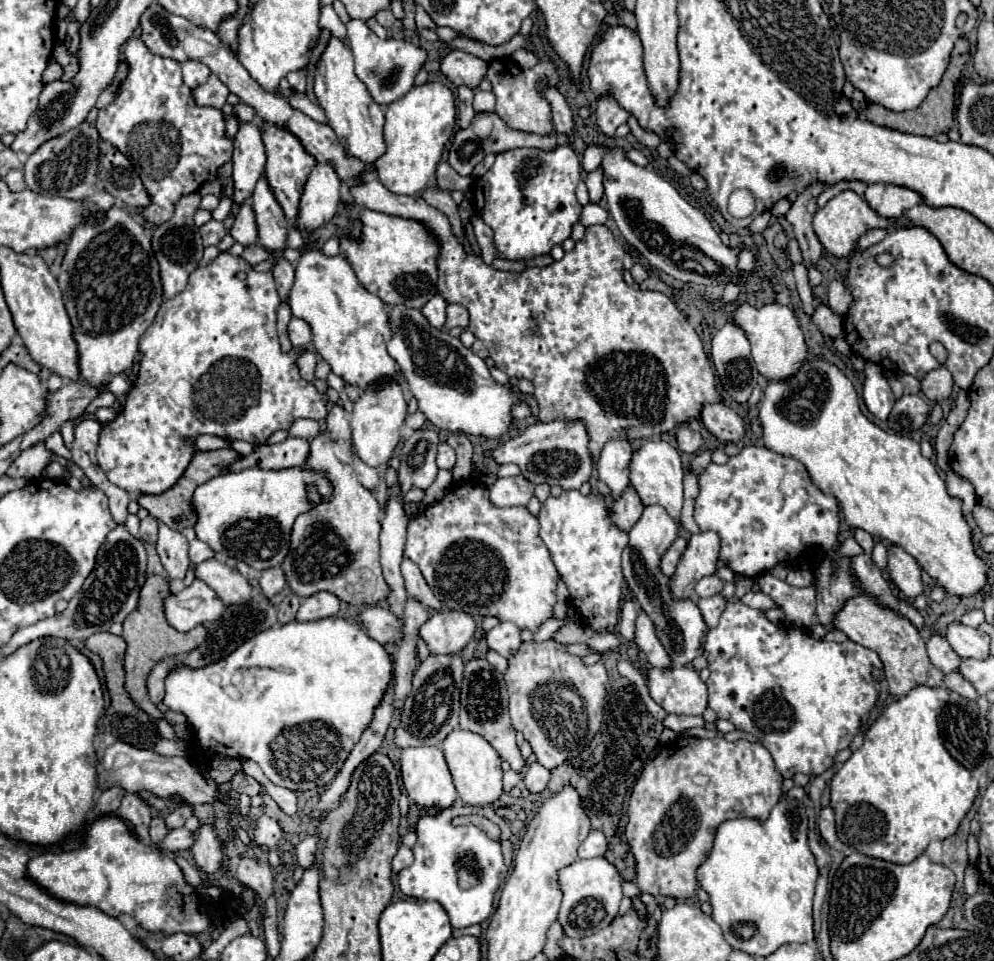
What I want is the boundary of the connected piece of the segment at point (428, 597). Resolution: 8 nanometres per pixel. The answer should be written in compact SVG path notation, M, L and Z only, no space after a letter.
M408 558L402 560L402 576L404 576L404 580L406 580L408 596L418 598L418 600L420 600L426 608L430 608L430 610L440 610L442 602L432 594L430 586L428 586L426 580L422 578L420 568L418 568L412 560L408 560Z

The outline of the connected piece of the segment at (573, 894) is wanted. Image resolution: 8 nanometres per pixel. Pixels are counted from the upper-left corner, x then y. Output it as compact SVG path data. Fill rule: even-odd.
M606 858L576 860L574 864L558 872L558 886L562 888L562 906L558 912L558 922L562 924L564 936L586 938L594 932L606 928L618 914L622 900L622 880L616 868Z

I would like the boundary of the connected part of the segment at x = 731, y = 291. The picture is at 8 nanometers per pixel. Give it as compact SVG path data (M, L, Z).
M729 282L726 285L723 294L721 296L721 302L723 303L723 305L735 302L737 300L740 292L740 286L741 286L740 282L737 283Z

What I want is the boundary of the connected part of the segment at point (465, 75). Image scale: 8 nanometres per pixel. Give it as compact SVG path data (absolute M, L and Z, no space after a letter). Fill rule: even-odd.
M452 50L440 60L440 72L456 86L466 84L470 88L476 88L486 76L486 70L488 62L460 50Z

